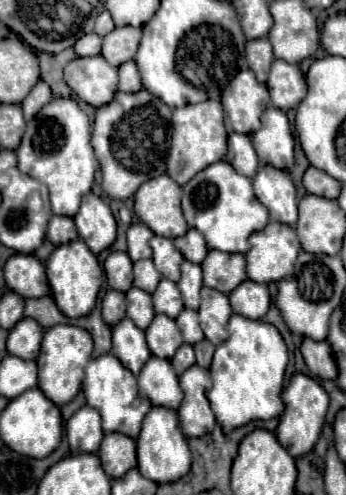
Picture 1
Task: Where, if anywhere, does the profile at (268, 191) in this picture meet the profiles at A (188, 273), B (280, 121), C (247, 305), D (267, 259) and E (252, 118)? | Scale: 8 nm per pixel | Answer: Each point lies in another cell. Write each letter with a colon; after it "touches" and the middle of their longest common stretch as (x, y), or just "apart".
A: apart
B: touches (274, 167)
C: apart
D: touches (283, 223)
E: apart

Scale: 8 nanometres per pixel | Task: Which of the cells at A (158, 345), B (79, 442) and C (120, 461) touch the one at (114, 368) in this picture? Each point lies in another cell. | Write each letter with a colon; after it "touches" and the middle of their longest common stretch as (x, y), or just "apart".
A: apart
B: touches (99, 414)
C: touches (121, 434)

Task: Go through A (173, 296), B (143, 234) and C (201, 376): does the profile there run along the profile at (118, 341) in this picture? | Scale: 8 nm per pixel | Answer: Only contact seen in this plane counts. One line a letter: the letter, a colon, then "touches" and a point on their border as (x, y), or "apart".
A: apart
B: apart
C: apart

